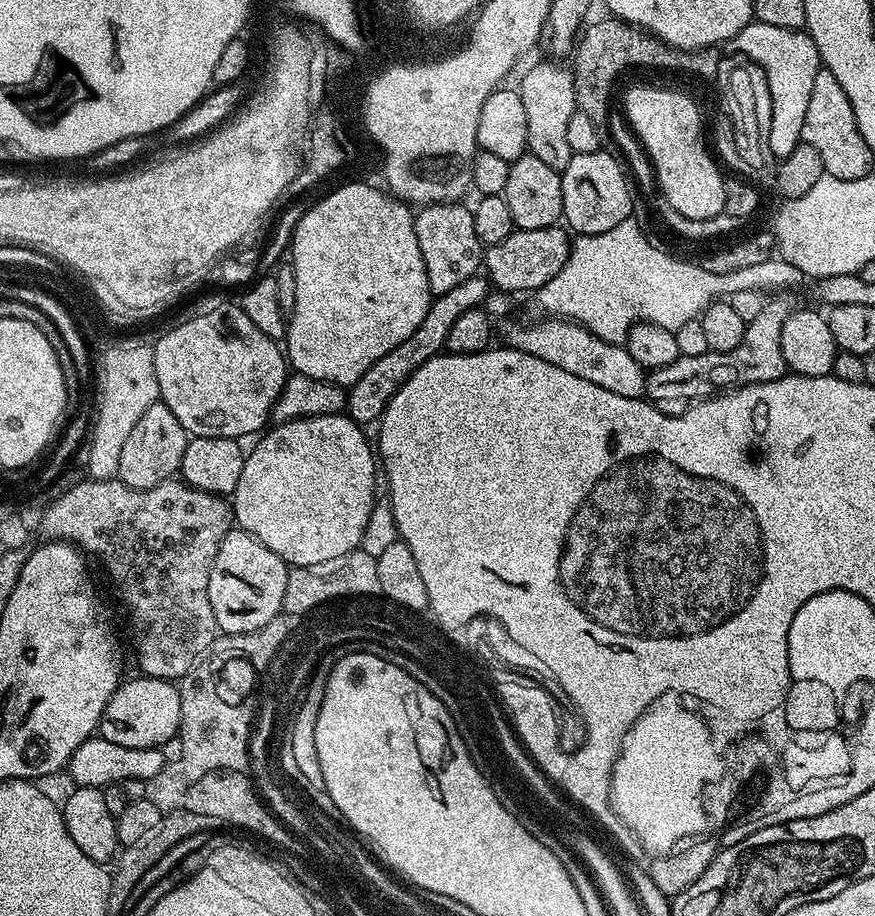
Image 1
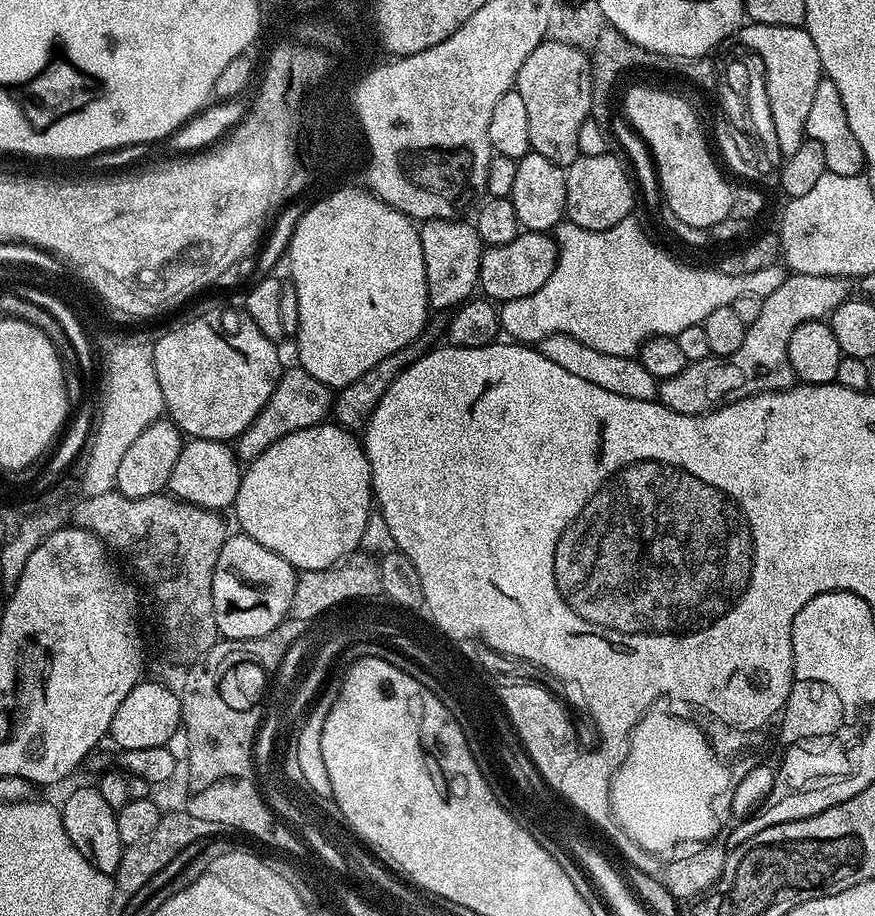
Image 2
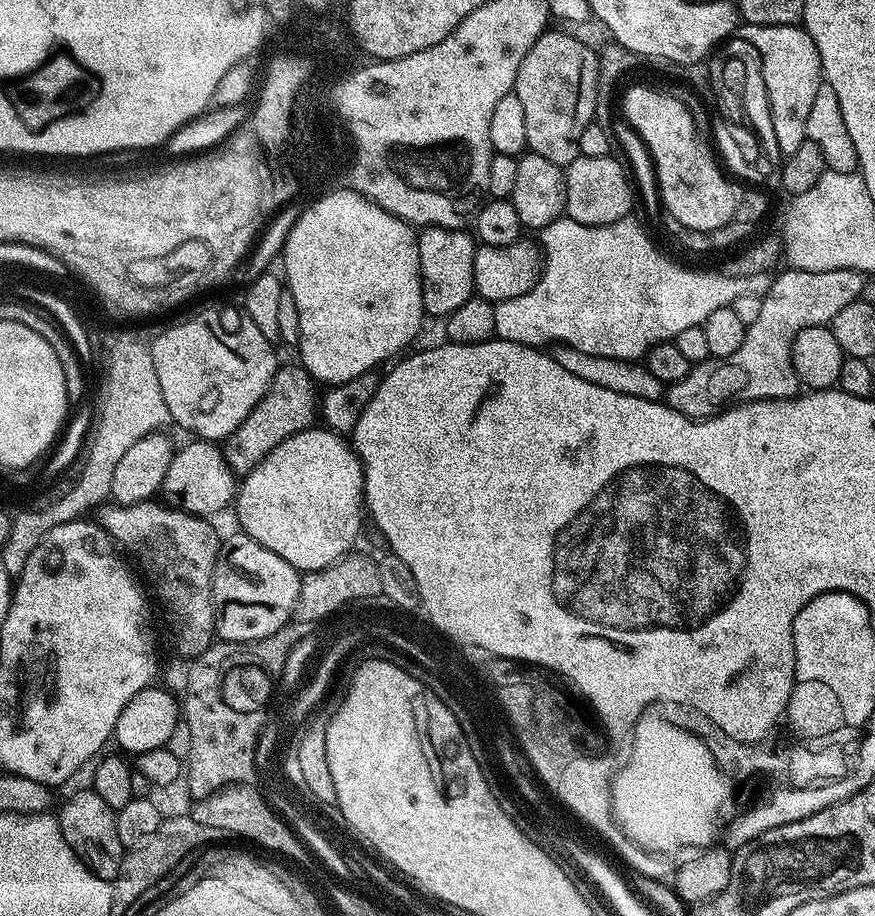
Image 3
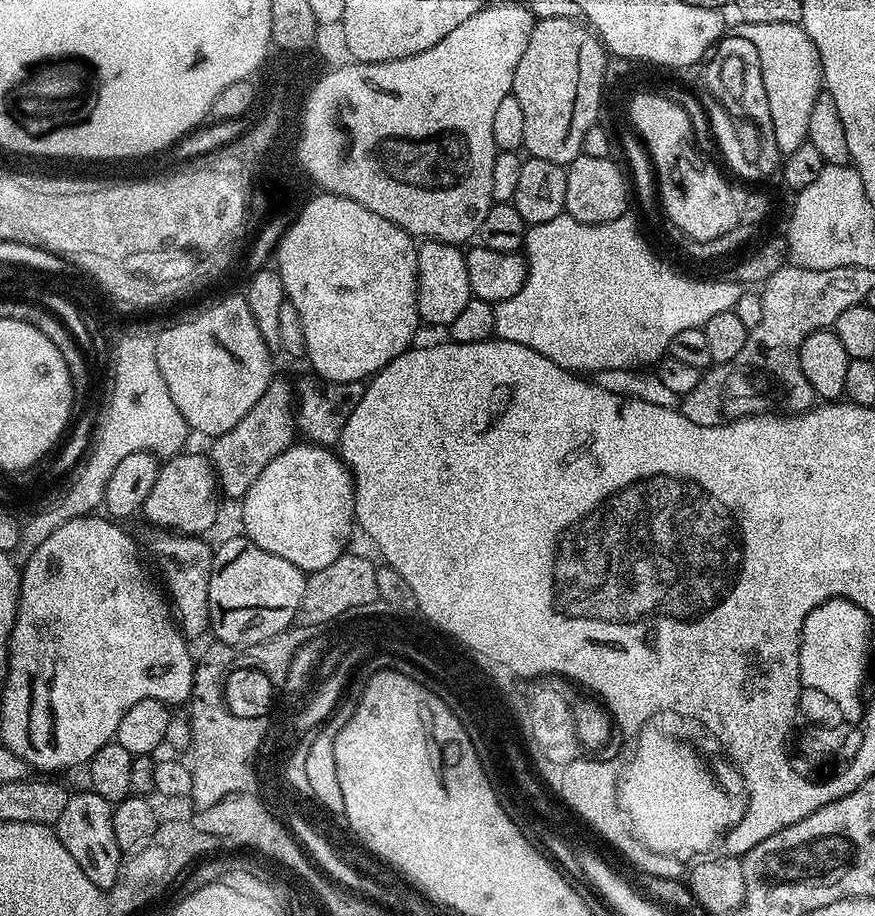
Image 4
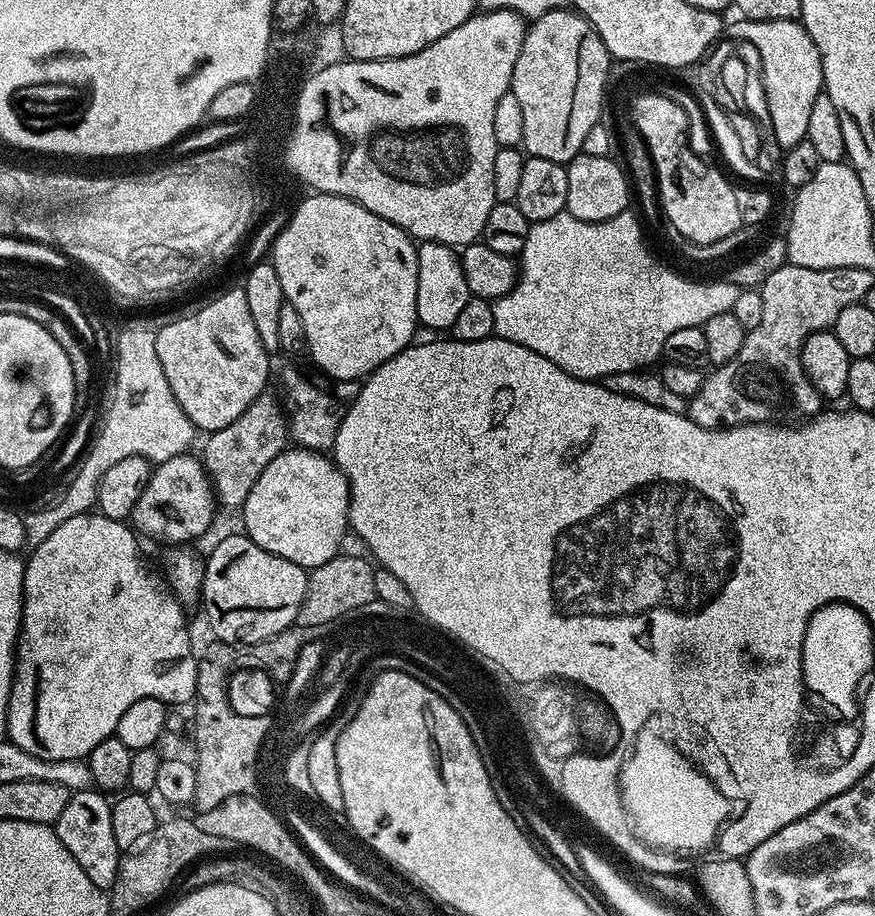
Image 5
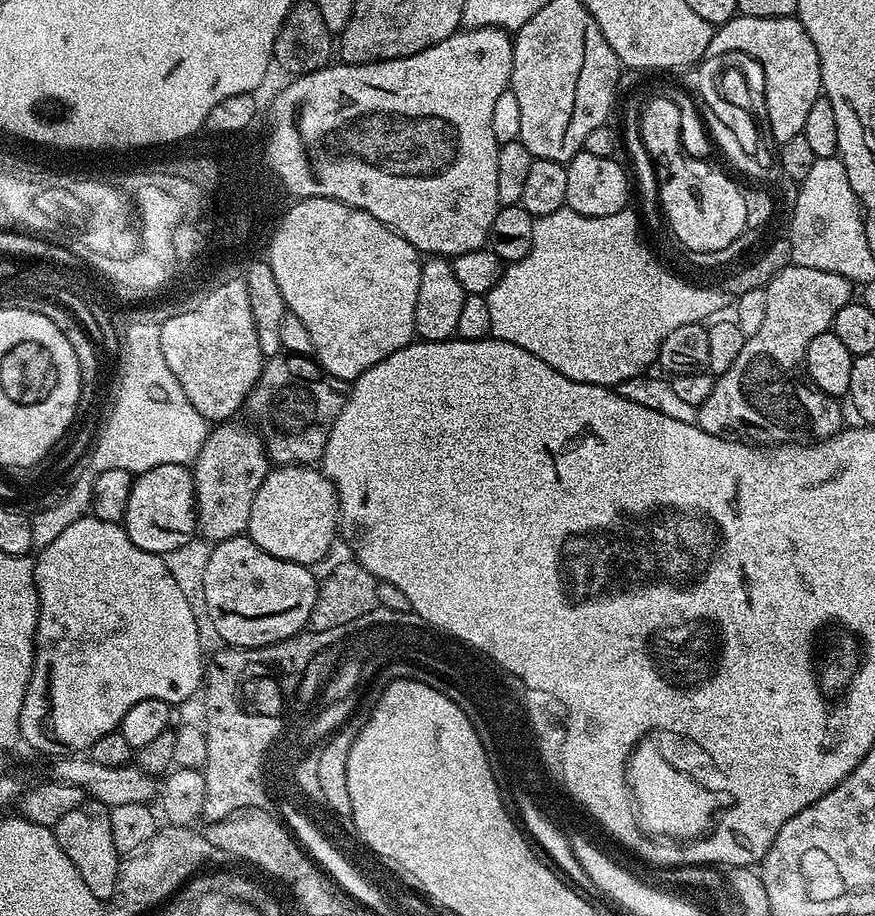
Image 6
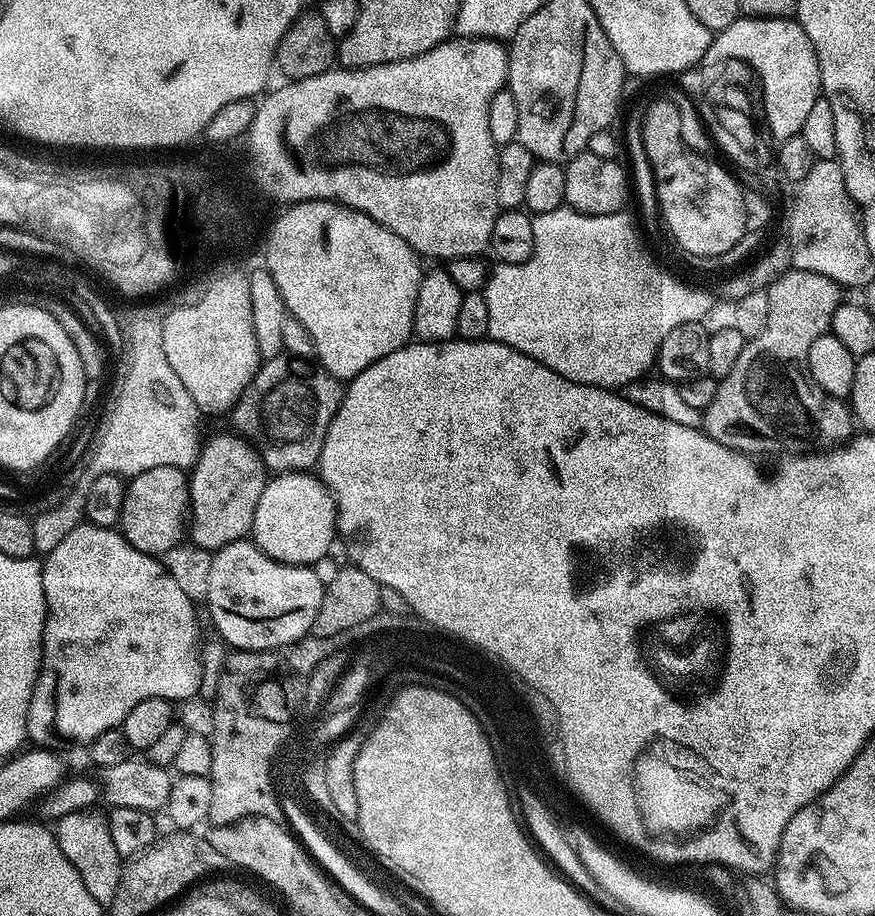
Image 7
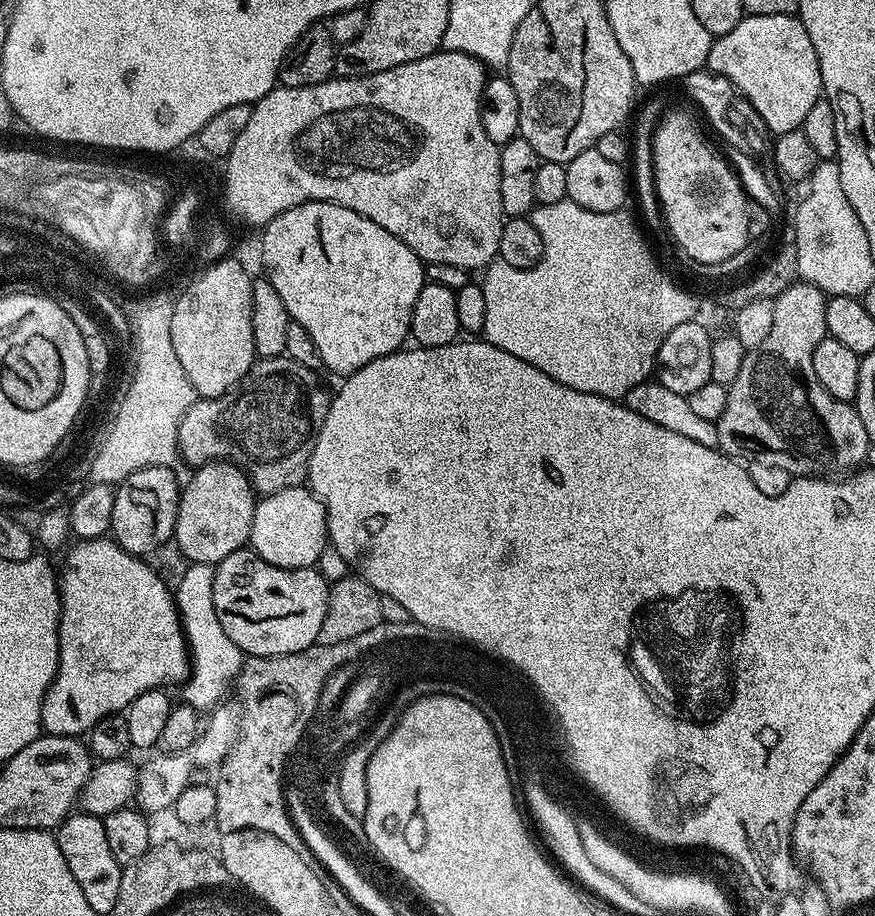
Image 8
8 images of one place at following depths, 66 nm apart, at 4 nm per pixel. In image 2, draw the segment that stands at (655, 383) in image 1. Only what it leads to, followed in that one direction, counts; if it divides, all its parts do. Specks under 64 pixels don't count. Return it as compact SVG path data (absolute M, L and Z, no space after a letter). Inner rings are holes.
M818 274L785 275L782 286L774 294L763 297L762 310L753 324L748 325L742 346L727 356L708 356L705 360L689 362L682 374L659 381L658 400L670 410L687 416L703 416L706 412L738 402L742 398L757 396L763 392L781 392L797 383L790 366L790 334L802 322L824 320L843 300L849 299L849 281L842 276Z

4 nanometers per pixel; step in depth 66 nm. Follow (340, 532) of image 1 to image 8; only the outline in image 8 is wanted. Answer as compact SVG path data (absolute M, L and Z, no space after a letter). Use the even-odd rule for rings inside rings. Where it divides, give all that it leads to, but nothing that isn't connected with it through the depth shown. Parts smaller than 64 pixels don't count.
M307 487L270 492L257 503L250 547L266 562L279 568L311 568L319 565L320 555L329 544L324 503Z

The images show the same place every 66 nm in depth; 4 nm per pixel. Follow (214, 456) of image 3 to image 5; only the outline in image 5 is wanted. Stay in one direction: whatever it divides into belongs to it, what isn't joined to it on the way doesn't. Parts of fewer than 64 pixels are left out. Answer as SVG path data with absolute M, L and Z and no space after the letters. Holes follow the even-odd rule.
M185 454L161 460L153 467L152 476L142 490L142 498L134 506L130 524L141 537L157 536L168 542L192 542L212 524L212 515L218 512L212 491L212 479L199 455ZM144 535L144 536L143 536Z

